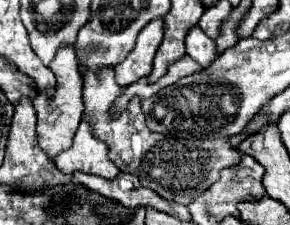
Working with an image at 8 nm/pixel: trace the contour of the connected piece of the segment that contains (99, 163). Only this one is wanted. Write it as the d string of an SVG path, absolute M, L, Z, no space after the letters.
M86 117L80 121L72 147L68 151L62 151L54 163L62 173L68 175L82 171L104 179L114 179L120 173L120 169L108 159L108 147L100 139L92 137Z

